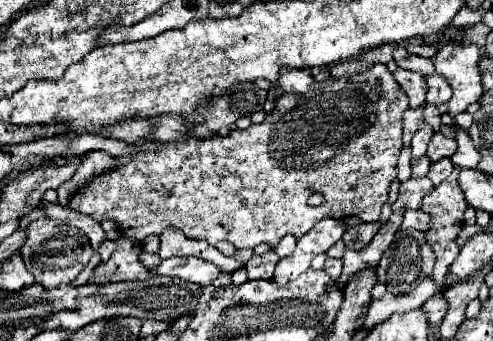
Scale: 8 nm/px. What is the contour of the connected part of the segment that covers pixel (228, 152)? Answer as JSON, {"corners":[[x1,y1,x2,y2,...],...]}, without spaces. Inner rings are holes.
{"corners":[[374,64,370,70,360,72,356,76,350,78,328,78,324,82,314,82,310,86,310,90,306,94,282,94,276,96,274,100,274,110,266,114,264,122,260,124,252,124,248,130,240,130,234,128,228,132,228,136,220,136,214,134,210,138,194,138,190,134,182,134,178,140,174,142,142,142,142,150,128,154,128,156,118,156,116,166,110,168,108,172,102,172,98,176,94,176,86,186,82,186,72,200,68,202,68,206,80,214,88,214,94,220,102,222,102,220,114,220,120,226,120,232,132,240,142,240,148,234,160,234,164,228,174,226,178,230,182,230,188,238,196,238,196,240,206,240,210,246,214,246,216,242,230,242,236,250,240,248,254,248,258,244,270,244,270,248,274,250,280,242,280,238,284,234,292,234,296,238,302,238,320,218,348,218,348,216,358,216,362,222,376,222,380,218,380,208,382,204,388,200,388,190,390,184,396,180,396,164,398,164,398,156,402,150,402,116,408,110,408,98,406,92,402,90,402,86,398,86,398,82,394,82,392,72,384,66,384,64],[312,192,322,192,324,194,324,204,318,208,308,206,308,196]]}

